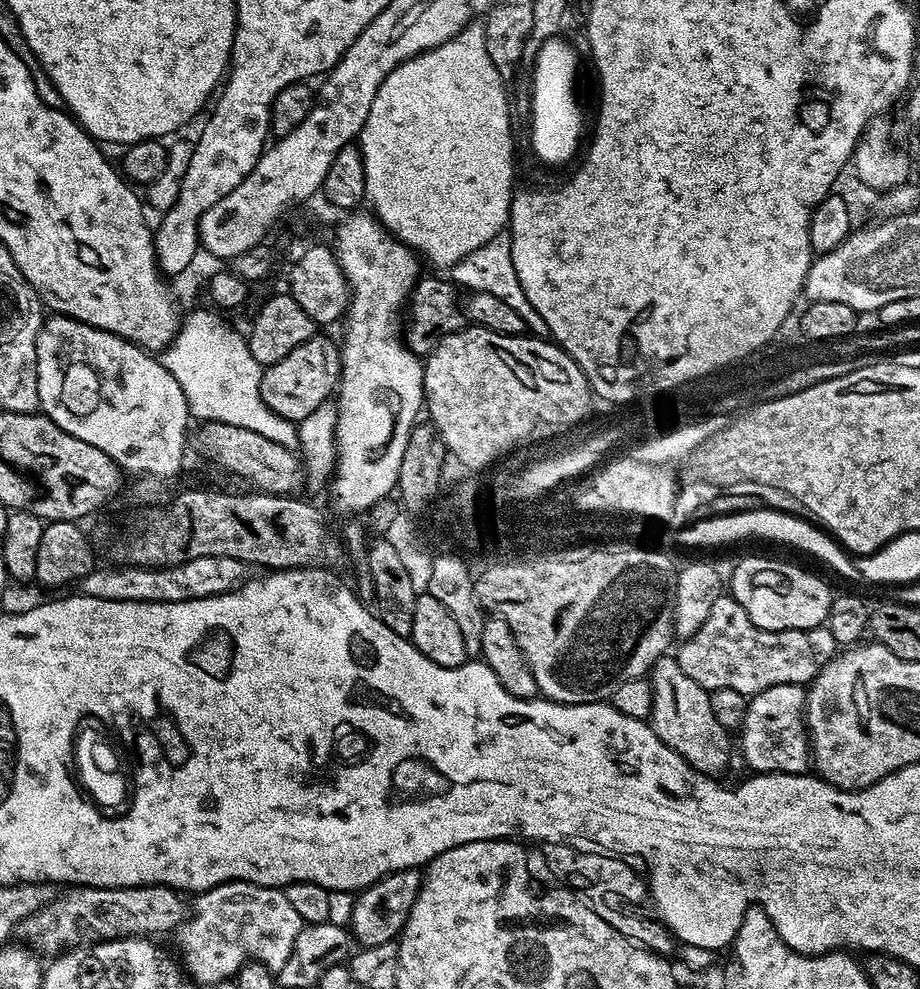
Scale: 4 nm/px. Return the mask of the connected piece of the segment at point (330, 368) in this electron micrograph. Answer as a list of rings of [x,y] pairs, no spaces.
[[[315,334],[297,349],[286,354],[278,362],[264,368],[264,377],[260,383],[262,398],[274,414],[282,418],[299,422],[308,414],[317,410],[330,400],[340,383],[340,344],[328,336]]]

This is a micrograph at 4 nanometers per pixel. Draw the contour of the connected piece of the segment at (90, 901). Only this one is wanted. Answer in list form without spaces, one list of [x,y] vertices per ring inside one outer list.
[[[147,884],[133,888],[77,887],[69,896],[57,895],[47,908],[40,908],[18,926],[23,939],[37,953],[59,954],[70,948],[101,944],[103,940],[125,940],[131,936],[160,938],[163,932],[175,933],[186,923],[190,904],[177,889],[164,884]]]

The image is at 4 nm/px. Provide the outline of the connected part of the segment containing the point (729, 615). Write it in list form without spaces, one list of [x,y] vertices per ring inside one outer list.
[[[721,594],[710,606],[710,618],[698,626],[693,636],[683,641],[675,658],[698,682],[698,686],[714,690],[738,690],[749,698],[770,686],[812,683],[825,666],[837,655],[838,645],[834,634],[826,626],[806,630],[762,630],[750,622],[746,610],[731,594]]]

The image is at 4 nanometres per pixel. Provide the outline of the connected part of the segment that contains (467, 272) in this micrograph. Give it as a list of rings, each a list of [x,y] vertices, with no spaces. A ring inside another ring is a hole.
[[[509,231],[499,232],[490,242],[460,259],[448,270],[448,276],[454,284],[468,288],[467,291],[488,293],[502,298],[524,320],[526,329],[531,335],[538,336],[540,339],[550,338],[548,325],[538,314],[538,310],[531,305],[525,291],[522,290],[521,283],[518,282],[517,271],[513,262],[512,235]]]

